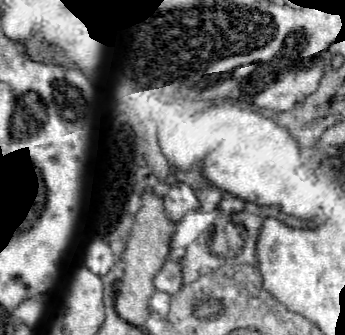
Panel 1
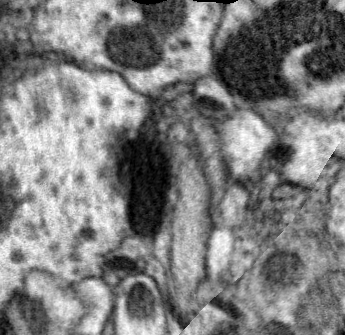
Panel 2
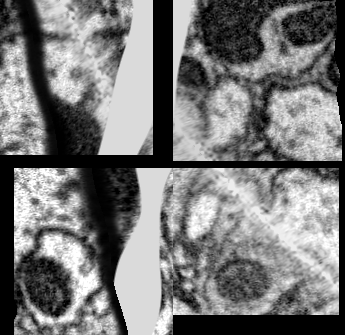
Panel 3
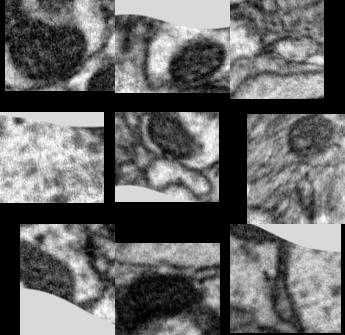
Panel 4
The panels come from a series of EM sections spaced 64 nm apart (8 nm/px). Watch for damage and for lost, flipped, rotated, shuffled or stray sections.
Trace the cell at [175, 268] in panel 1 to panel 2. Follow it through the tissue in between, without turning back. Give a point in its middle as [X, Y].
[211, 290]

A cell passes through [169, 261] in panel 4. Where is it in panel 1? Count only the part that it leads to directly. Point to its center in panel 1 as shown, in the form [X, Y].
[148, 249]

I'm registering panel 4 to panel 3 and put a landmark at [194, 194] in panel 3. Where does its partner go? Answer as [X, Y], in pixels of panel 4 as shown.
[303, 70]

